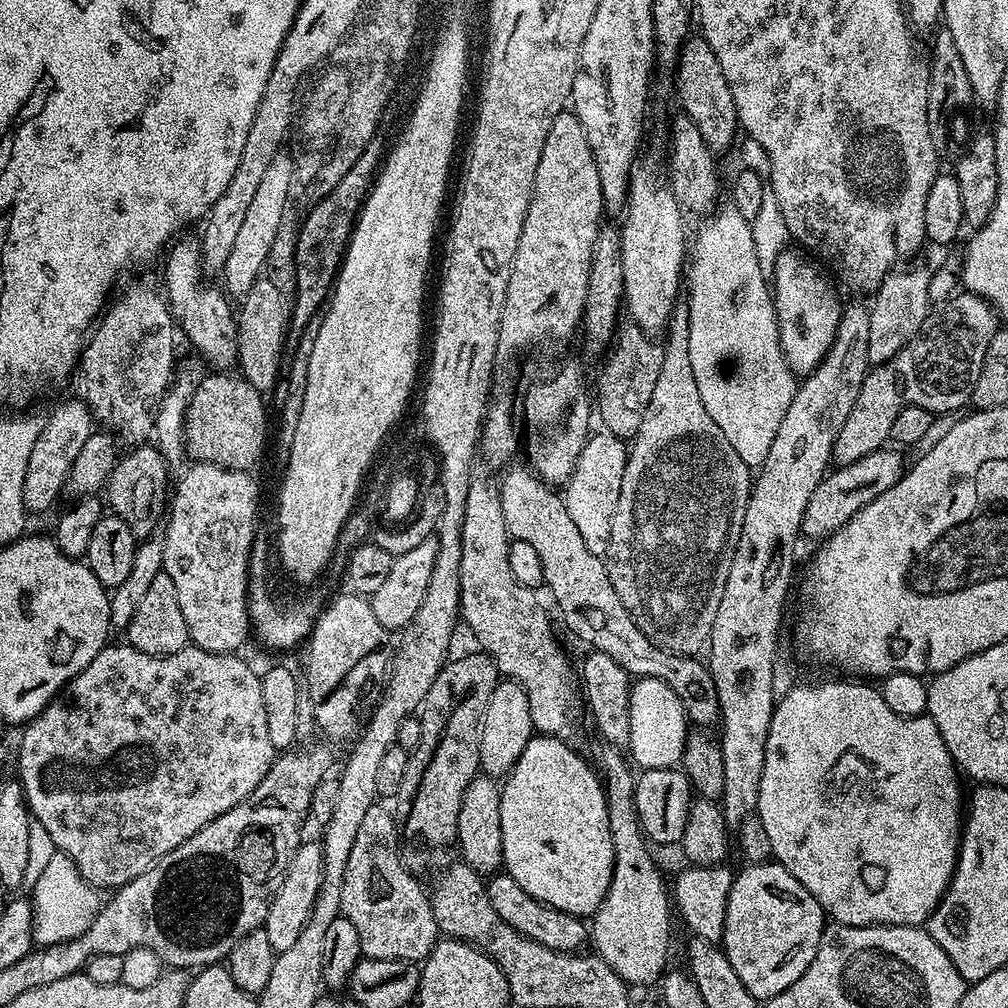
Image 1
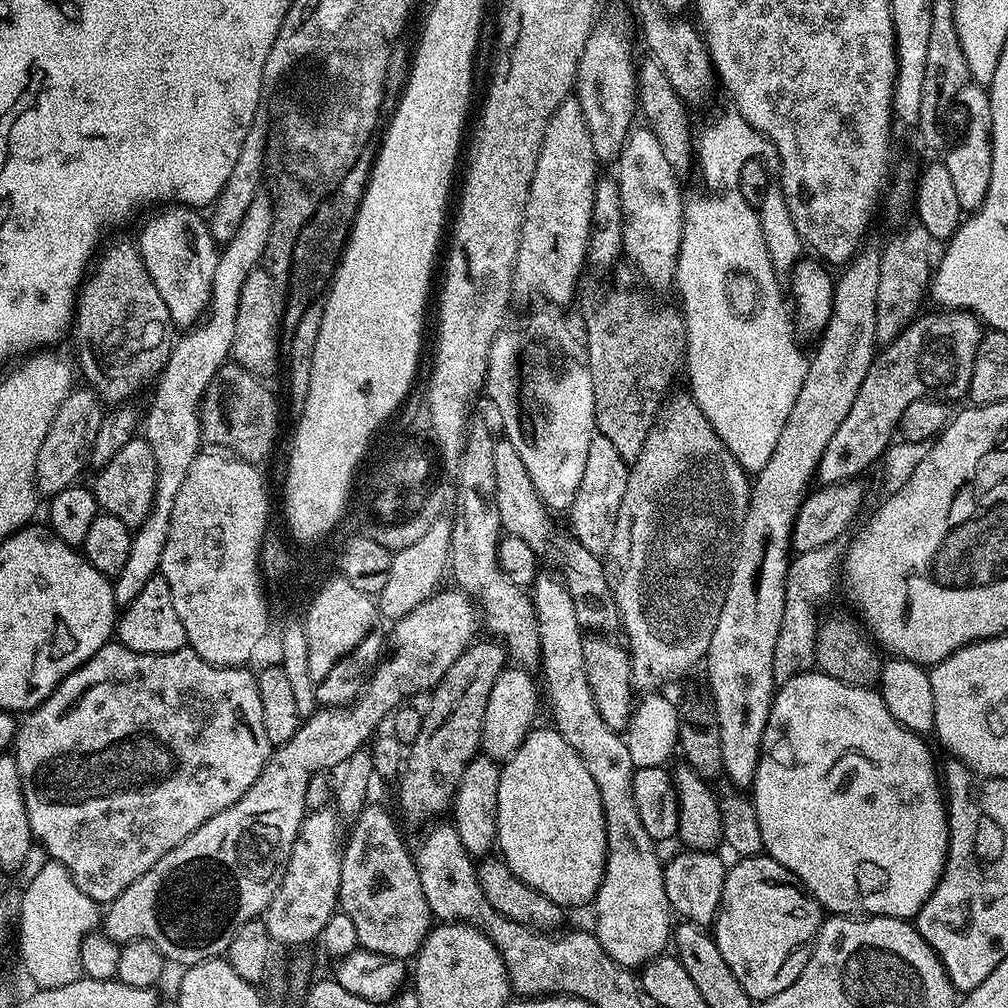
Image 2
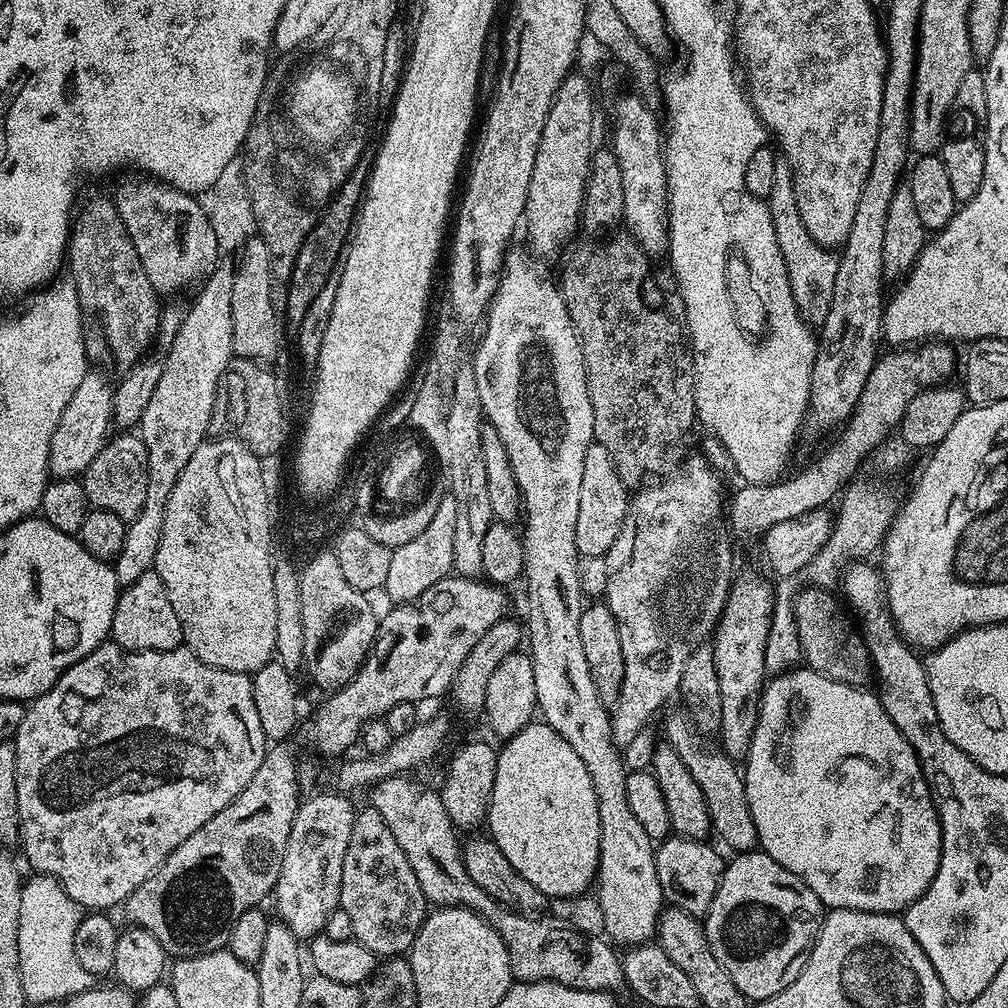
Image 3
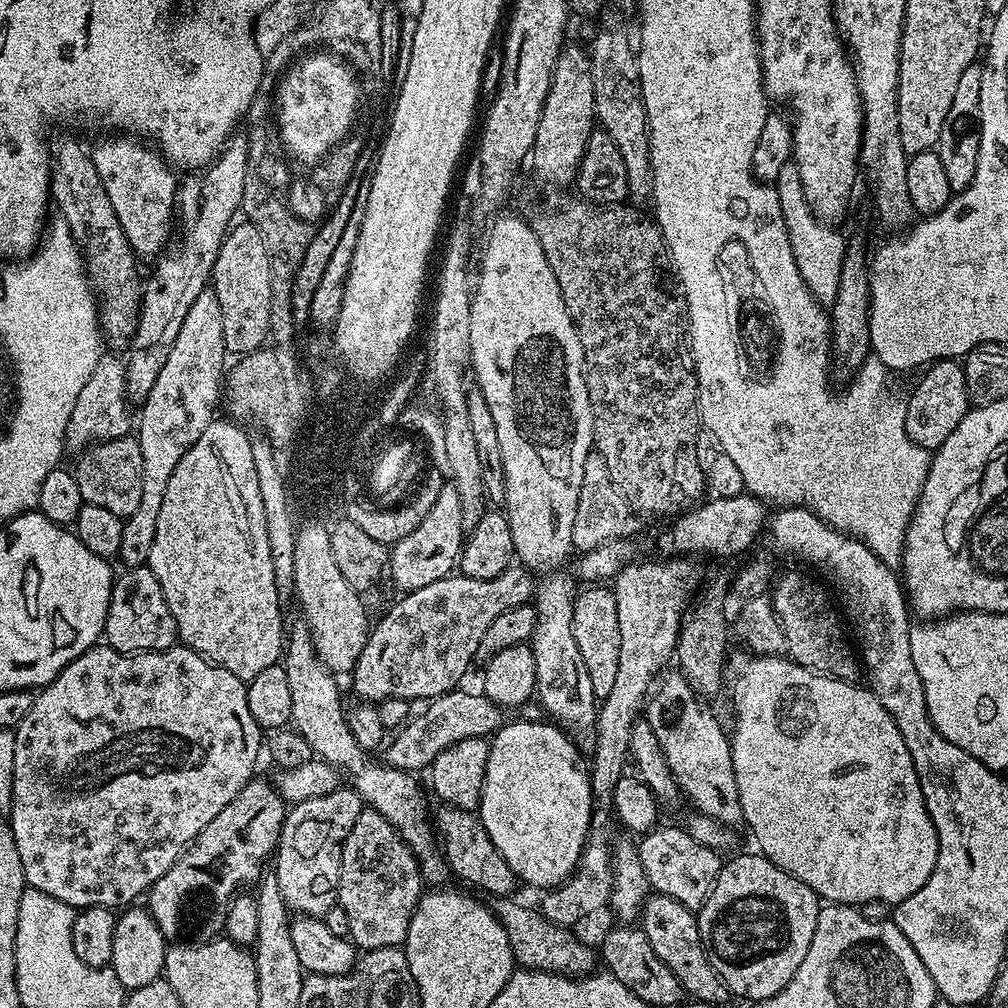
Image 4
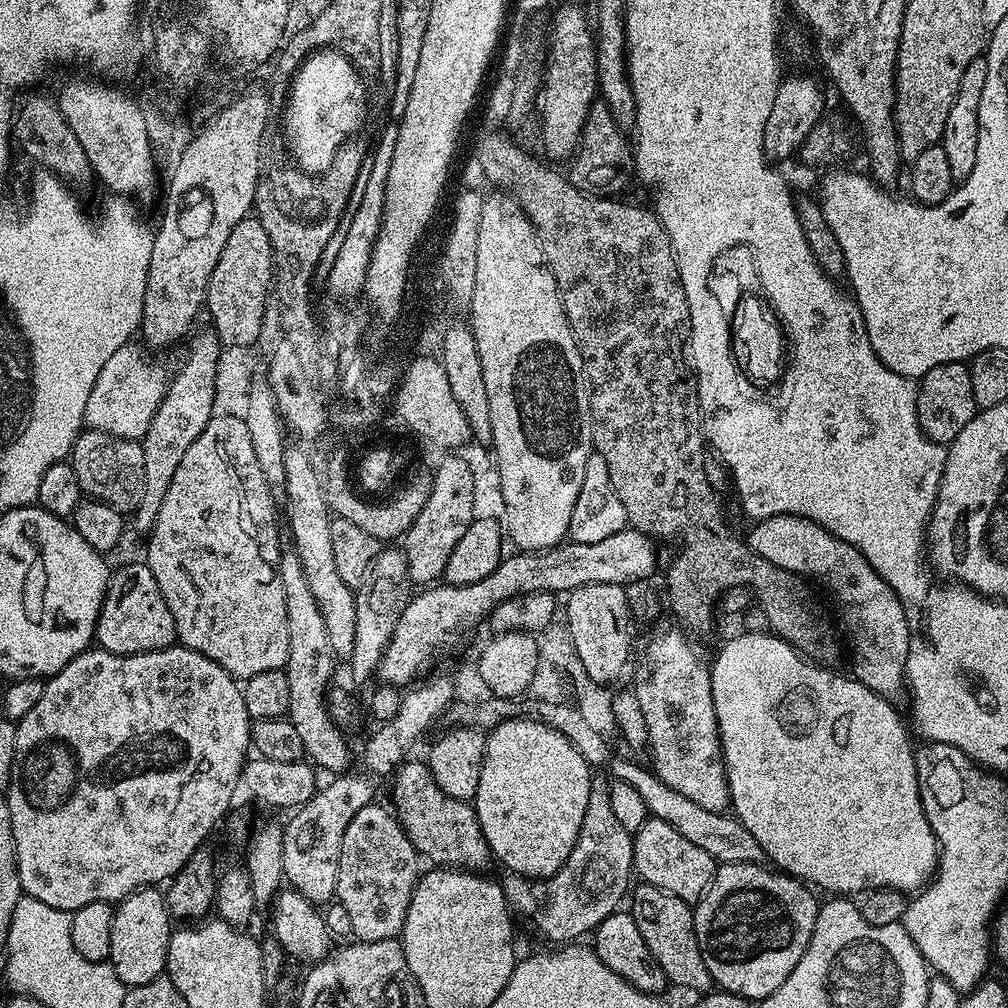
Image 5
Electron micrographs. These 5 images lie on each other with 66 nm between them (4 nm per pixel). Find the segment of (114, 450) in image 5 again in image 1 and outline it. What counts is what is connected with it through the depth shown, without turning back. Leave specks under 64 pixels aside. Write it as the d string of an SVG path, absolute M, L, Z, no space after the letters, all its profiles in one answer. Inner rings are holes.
M136 446L125 452L128 453L125 456L123 453L117 459L108 479L106 504L114 515L122 518L126 526L130 526L130 530L137 538L147 538L161 527L170 504L170 480L168 484L170 465L164 461L155 446Z

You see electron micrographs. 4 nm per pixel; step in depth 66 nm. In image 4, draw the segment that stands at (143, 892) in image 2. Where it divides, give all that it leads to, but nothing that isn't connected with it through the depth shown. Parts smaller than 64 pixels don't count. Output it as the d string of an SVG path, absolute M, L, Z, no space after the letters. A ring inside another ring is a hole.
M509 566L498 574L498 578L470 578L453 574L422 590L403 593L400 601L381 618L375 621L369 631L366 646L356 659L355 668L351 669L352 688L364 702L379 702L386 698L402 698L409 702L416 699L428 702L446 692L451 692L468 672L472 659L477 659L482 634L490 627L490 622L511 608L517 608L533 599L538 580L533 573L523 566ZM259 778L249 780L232 801L224 807L222 814L198 834L193 844L185 848L183 854L154 882L146 893L146 907L149 914L158 922L165 941L184 942L191 938L196 942L215 940L223 933L228 906L234 897L247 884L255 885L265 875L264 863L273 859L276 846L280 842L280 831L284 825L286 803L271 783Z

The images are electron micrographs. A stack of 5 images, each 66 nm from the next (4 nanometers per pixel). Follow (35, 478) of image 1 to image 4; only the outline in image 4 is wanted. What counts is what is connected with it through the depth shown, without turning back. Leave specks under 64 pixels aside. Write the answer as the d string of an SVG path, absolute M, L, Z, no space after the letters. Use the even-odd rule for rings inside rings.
M101 355L98 366L90 373L86 386L82 386L82 394L78 394L78 402L74 402L74 410L70 410L70 422L66 422L64 443L73 453L79 454L93 442L116 440L120 436L129 435L128 407L130 401L124 377L125 361L116 356Z

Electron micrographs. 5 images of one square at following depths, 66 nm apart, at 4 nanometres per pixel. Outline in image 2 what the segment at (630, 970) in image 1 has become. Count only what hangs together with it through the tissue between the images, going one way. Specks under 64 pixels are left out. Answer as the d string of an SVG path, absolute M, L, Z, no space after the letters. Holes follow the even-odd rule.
M541 571L537 575L535 584L530 589L532 604L536 607L536 625L538 626L538 638L540 639L540 663L539 667L544 668L544 684L542 680L542 688L548 691L548 704L552 707L552 720L556 731L562 734L562 738L566 738L566 742L570 742L570 746L574 746L574 750L582 758L582 762L586 762L586 770L590 770L590 778L594 778L594 786L598 786L598 798L602 798L602 814L606 822L606 842L608 843L608 853L606 854L606 862L604 863L604 877L600 883L600 888L596 891L596 899L594 901L594 909L596 908L596 928L594 927L594 935L598 938L598 942L602 946L602 950L606 950L606 954L610 954L610 958L614 958L614 962L621 964L623 968L633 970L639 969L655 957L661 955L669 947L670 937L674 931L674 913L670 902L666 898L666 882L664 881L664 864L660 856L656 853L658 848L657 841L650 838L650 834L646 834L646 826L642 826L642 818L638 818L638 806L634 802L634 774L636 773L636 763L630 758L630 750L628 749L628 741L621 733L610 730L610 726L606 726L606 722L602 722L602 714L598 714L598 706L594 706L594 694L590 694L590 682L586 682L586 666L582 662L582 646L586 639L585 633L575 617L575 601L572 600L570 590L567 588L563 579L559 575L551 576L550 573Z

